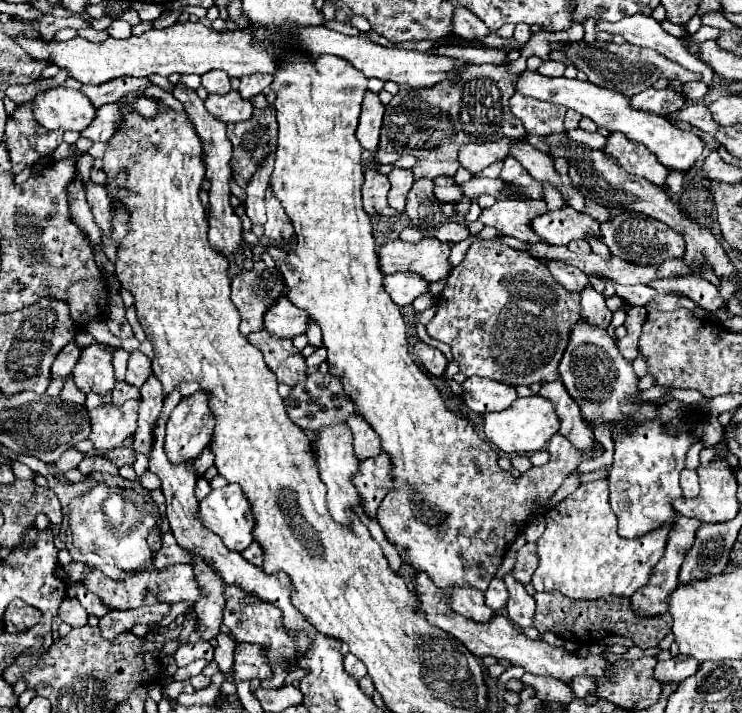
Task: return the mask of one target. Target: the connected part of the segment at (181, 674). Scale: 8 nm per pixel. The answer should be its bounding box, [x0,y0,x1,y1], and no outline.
[174,659,208,681]

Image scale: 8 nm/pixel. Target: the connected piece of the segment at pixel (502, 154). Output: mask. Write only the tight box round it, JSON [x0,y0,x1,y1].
[458,137,514,176]

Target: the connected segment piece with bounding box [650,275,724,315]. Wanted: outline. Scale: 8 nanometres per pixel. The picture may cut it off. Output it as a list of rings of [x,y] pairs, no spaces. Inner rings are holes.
[[[688,275],[688,277],[670,277],[670,279],[658,279],[650,283],[656,291],[668,293],[668,291],[680,291],[686,297],[694,299],[702,309],[706,309],[710,315],[718,313],[724,307],[724,299],[720,297],[718,289],[702,279],[700,275]]]

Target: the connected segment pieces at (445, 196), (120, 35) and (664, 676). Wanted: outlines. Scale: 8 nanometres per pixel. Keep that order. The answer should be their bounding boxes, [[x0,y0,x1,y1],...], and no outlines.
[[434,184,463,204],[106,19,132,39],[654,659,698,683]]

